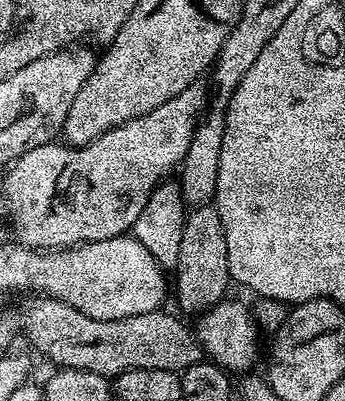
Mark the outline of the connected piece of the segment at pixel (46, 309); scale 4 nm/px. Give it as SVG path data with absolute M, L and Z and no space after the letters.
M31 295L27 302L23 305L23 333L27 336L27 341L32 345L32 350L40 349L49 360L52 361L52 366L62 367L65 369L80 369L81 371L93 371L97 375L106 377L108 379L114 379L119 374L125 371L133 371L134 369L144 369L145 371L173 371L174 373L182 374L183 370L193 367L198 361L204 360L205 354L203 347L199 343L198 337L195 336L192 326L186 325L182 321L182 316L174 317L173 314L167 313L168 311L156 311L154 313L146 313L145 315L133 315L132 317L126 317L125 319L109 319L108 321L102 321L101 319L93 319L89 315L85 315L77 307L73 307L69 303L59 301L56 297L49 297L46 295Z

